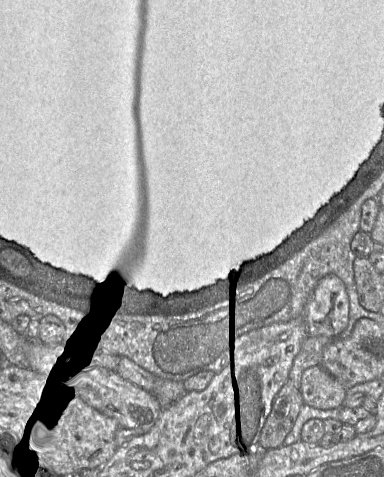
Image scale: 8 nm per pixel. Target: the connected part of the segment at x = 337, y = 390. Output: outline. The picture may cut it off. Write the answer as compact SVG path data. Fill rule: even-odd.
M321 365L305 370L299 391L304 404L321 410L340 408L346 389Z

